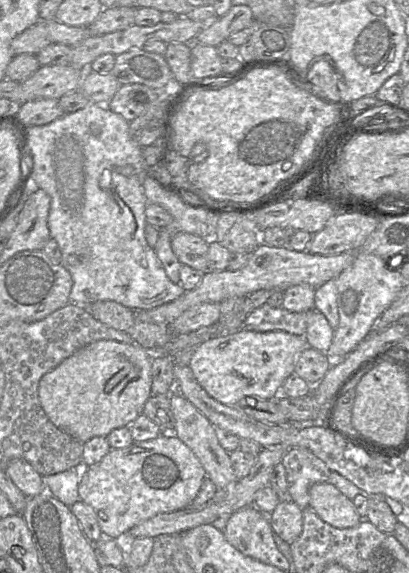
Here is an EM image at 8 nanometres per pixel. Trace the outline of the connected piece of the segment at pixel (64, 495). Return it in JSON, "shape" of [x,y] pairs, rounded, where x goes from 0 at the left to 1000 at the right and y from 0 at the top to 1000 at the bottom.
{"shape":[[[196,812],[156,824],[108,831],[105,841],[112,846],[112,857],[174,885],[196,873],[191,846],[203,815],[205,812]]]}

